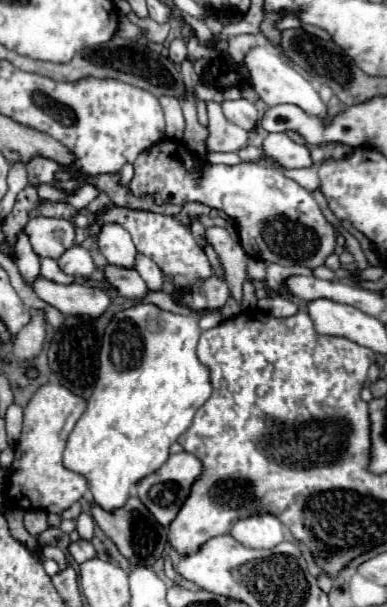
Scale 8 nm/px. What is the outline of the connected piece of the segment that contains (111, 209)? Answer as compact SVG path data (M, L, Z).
M111 204L111 206L101 208L95 214L93 222L89 224L89 236L93 236L97 240L99 228L103 224L123 226L131 234L131 238L137 246L137 252L149 256L163 270L163 274L167 274L171 278L173 288L183 288L183 284L191 284L191 280L207 280L207 276L213 276L211 264L209 264L205 252L201 250L201 246L197 244L191 228L181 224L175 216L165 216L165 214L157 214L157 212L143 212L143 210L131 210L131 208Z

